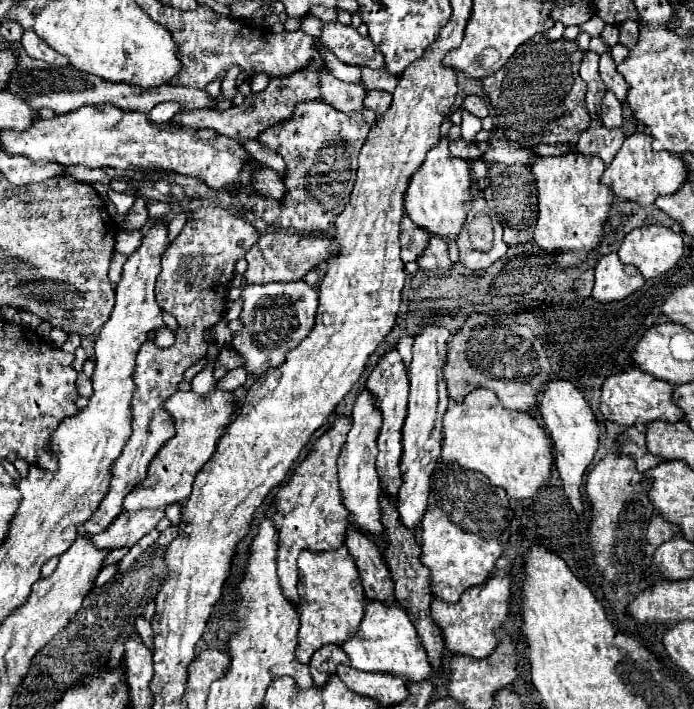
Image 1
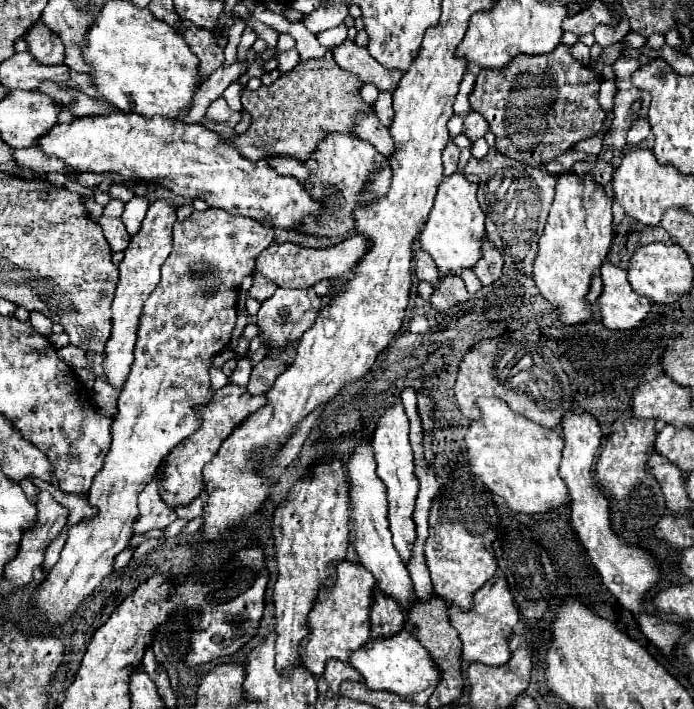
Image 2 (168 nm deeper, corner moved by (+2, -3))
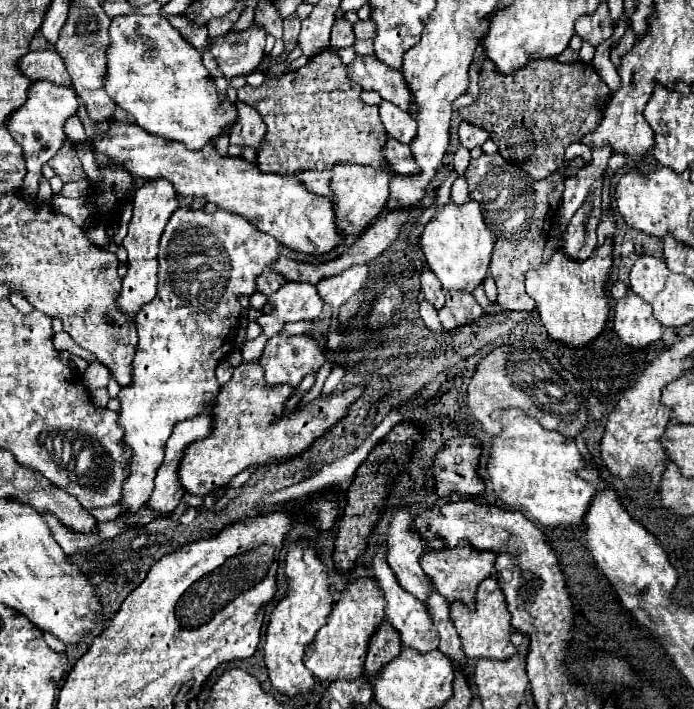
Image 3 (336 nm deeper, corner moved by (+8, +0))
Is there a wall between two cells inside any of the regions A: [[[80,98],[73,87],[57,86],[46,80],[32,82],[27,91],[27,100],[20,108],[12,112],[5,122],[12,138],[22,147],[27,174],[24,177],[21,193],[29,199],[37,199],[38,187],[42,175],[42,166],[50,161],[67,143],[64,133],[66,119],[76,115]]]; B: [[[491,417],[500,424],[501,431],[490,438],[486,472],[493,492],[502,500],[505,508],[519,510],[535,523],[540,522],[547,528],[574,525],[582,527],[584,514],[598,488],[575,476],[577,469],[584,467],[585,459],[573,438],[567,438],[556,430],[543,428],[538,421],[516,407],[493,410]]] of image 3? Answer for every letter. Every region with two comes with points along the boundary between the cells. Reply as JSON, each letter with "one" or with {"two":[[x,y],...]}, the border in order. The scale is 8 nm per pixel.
{"A":"one","B":"one"}

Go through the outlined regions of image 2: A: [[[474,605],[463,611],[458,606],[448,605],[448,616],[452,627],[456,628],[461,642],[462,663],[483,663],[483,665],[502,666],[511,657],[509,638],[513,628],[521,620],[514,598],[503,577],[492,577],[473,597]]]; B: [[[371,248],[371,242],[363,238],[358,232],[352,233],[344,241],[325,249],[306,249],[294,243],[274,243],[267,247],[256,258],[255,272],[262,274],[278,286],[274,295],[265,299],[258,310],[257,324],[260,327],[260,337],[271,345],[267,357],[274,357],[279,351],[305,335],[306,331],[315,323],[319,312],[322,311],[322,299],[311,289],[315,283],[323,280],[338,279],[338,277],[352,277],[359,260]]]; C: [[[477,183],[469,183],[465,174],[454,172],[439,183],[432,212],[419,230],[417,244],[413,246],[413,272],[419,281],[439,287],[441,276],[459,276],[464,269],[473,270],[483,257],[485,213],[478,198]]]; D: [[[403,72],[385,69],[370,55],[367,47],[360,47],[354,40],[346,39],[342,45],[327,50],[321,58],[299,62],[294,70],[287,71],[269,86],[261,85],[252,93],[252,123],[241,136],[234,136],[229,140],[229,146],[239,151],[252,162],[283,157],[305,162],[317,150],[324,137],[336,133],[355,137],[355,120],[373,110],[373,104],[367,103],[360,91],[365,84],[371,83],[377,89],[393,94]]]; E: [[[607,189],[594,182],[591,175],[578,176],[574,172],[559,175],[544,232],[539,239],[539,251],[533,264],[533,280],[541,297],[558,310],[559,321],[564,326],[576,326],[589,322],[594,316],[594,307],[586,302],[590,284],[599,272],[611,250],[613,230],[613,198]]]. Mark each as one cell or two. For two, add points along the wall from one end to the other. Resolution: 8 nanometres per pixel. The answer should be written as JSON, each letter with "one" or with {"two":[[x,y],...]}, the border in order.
{"A":"one","B":{"two":[[278,287],[294,288],[310,288]]},"C":{"two":[[416,244],[429,255],[441,275]]},"D":{"two":[[333,50],[334,61],[341,68],[353,72],[365,83]]},"E":"one"}

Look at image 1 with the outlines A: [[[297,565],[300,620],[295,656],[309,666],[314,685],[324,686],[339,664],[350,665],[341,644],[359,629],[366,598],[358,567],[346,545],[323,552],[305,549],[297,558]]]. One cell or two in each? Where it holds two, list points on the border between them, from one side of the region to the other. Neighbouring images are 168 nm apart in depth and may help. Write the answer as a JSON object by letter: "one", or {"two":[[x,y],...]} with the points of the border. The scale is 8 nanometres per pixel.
{"A":{"two":[[340,645],[337,643],[326,643],[310,657],[307,664]]}}

